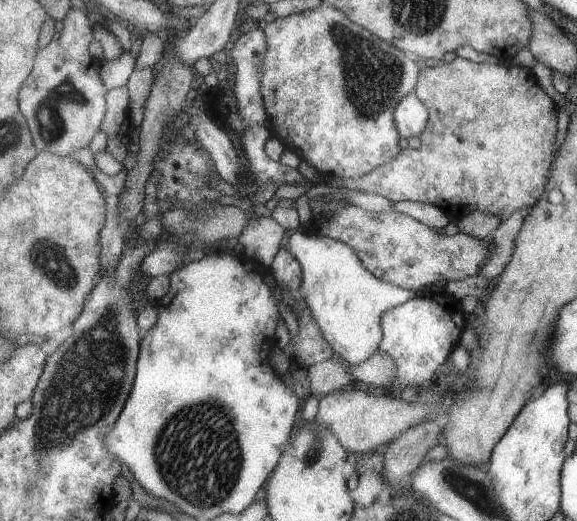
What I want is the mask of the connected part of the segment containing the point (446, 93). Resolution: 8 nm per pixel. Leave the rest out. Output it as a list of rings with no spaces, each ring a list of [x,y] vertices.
[[[452,56],[447,61],[444,61],[442,66],[438,68],[426,68],[422,70],[420,82],[418,82],[418,90],[415,92],[430,108],[430,124],[426,128],[426,132],[422,134],[421,147],[414,149],[412,147],[404,148],[404,152],[384,164],[382,168],[376,168],[374,172],[370,172],[368,176],[357,179],[336,178],[328,186],[334,188],[345,188],[353,191],[368,191],[372,194],[379,194],[393,200],[395,202],[404,201],[422,201],[426,204],[434,204],[443,208],[452,218],[463,219],[472,212],[480,210],[486,214],[498,214],[505,220],[512,218],[514,214],[521,210],[528,210],[534,208],[540,199],[545,195],[546,188],[549,183],[549,176],[551,175],[554,158],[556,158],[556,144],[558,144],[558,132],[560,132],[560,124],[558,124],[558,104],[556,100],[550,96],[550,92],[540,84],[538,76],[534,69],[525,68],[524,66],[514,66],[514,63],[499,62],[498,64],[478,63],[474,60]]]

